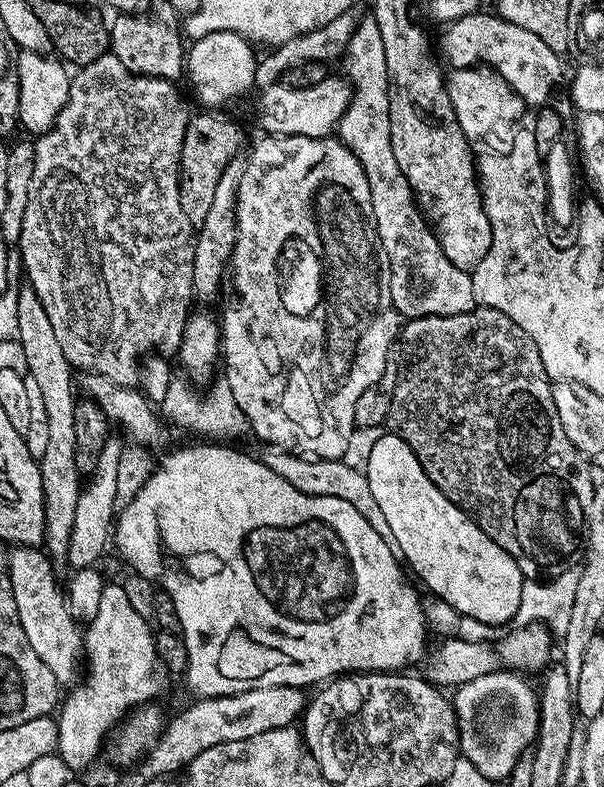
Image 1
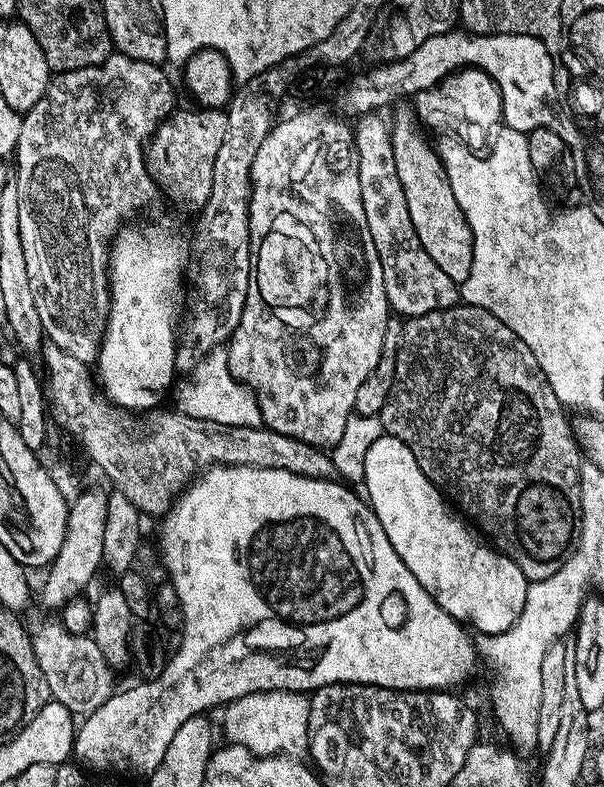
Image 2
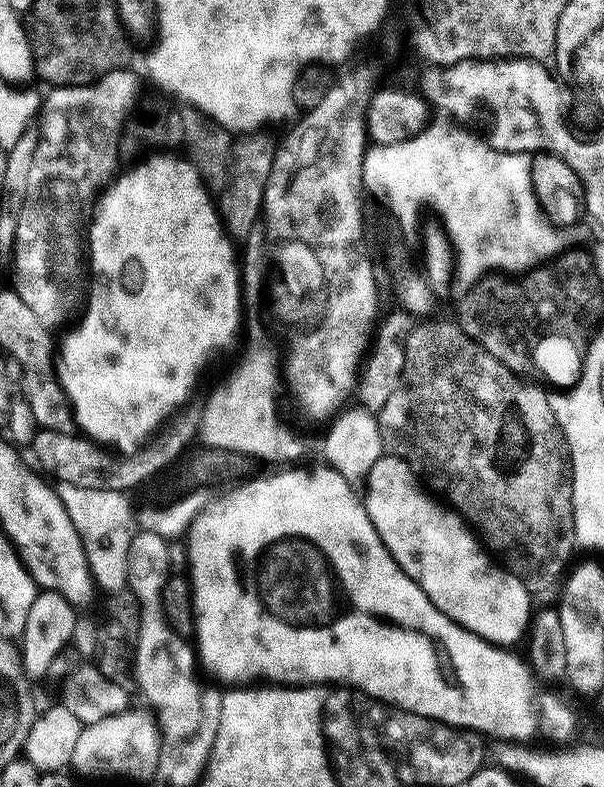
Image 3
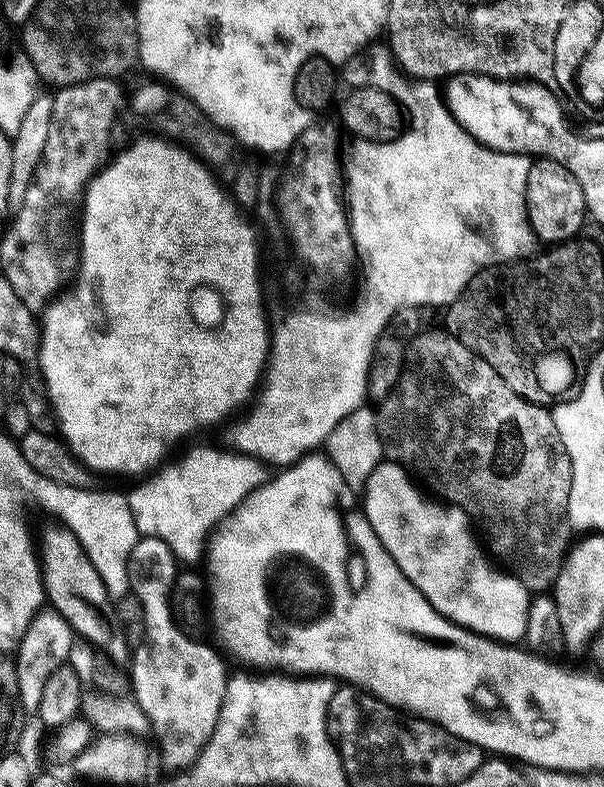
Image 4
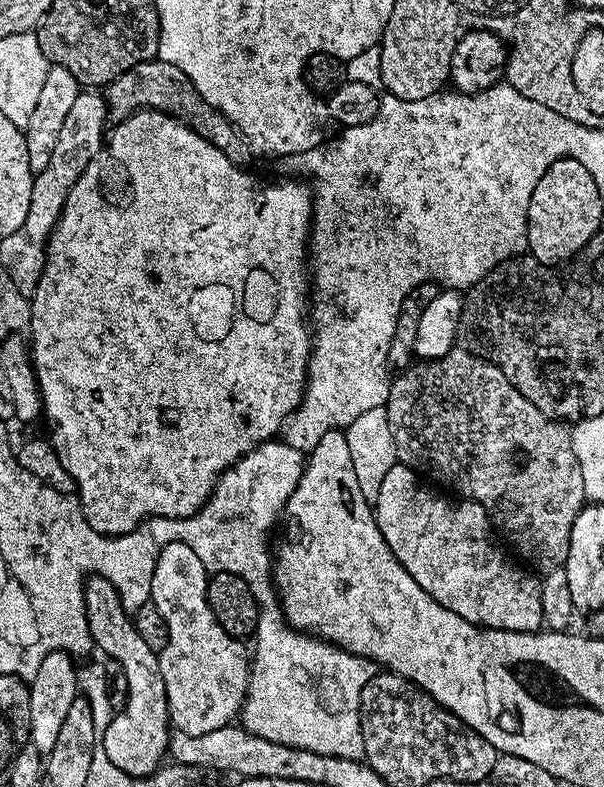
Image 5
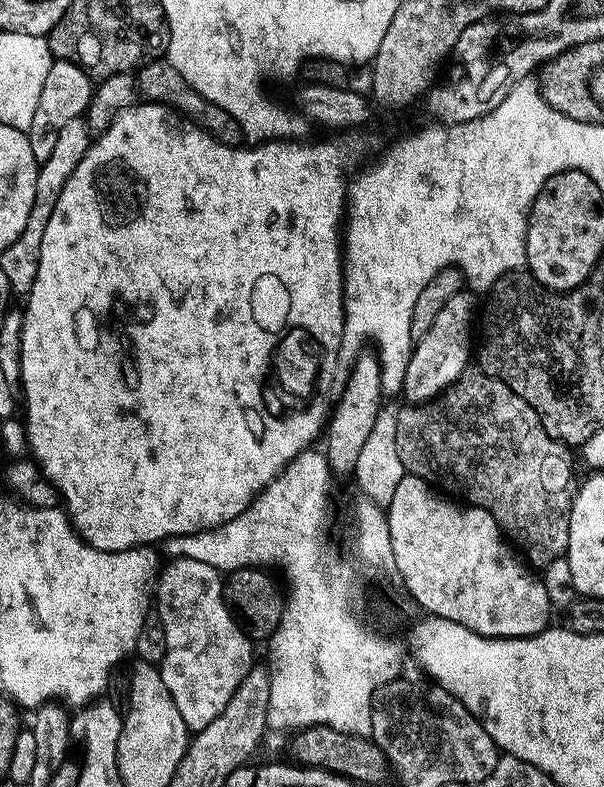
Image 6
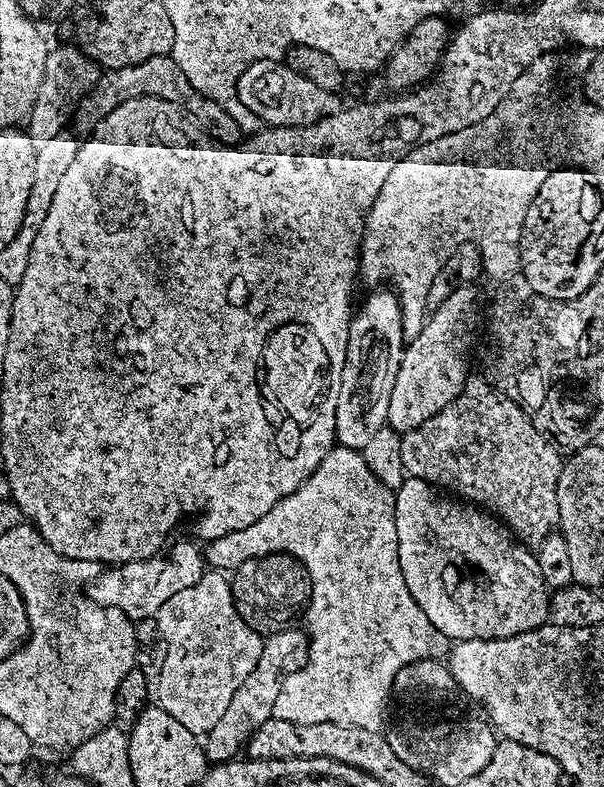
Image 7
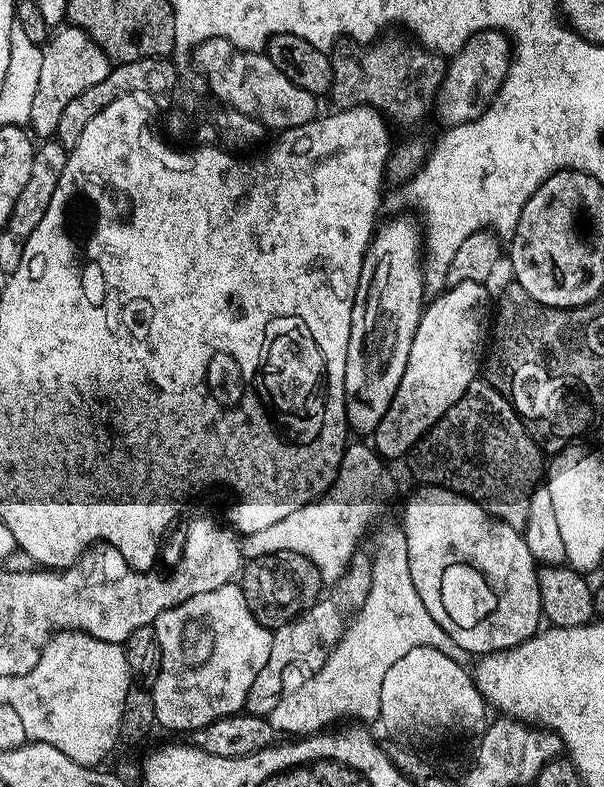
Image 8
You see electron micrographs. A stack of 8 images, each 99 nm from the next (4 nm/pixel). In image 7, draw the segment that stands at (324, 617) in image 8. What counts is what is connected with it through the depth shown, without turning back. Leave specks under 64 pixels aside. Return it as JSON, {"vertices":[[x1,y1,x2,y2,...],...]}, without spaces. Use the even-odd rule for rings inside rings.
{"vertices":[[289,626,281,632,270,632,264,636,258,664,246,676,245,681,234,690,234,695,230,698,225,713,218,718,213,730,205,733,202,747,209,763,227,763,239,755,238,750,241,751,247,745,254,731,258,730,263,722,273,719,274,701,278,698,281,689,284,670,297,672,307,660,308,638,301,629,299,632,296,626],[292,644,296,644,296,648]]}

